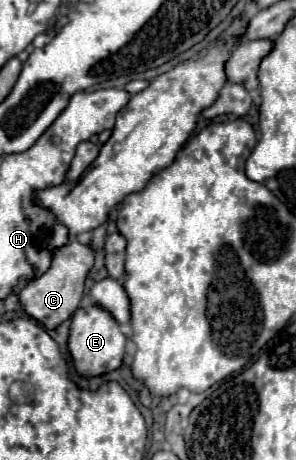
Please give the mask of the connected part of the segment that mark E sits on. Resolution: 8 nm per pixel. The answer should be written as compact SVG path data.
M86 306L74 312L70 334L68 334L68 352L72 354L74 368L80 376L92 378L92 376L102 376L118 370L122 366L124 348L126 348L126 336L120 332L118 324L104 308Z

